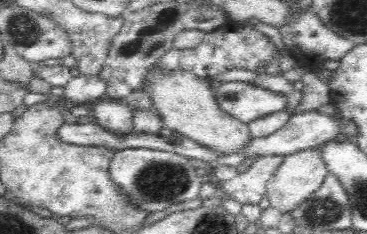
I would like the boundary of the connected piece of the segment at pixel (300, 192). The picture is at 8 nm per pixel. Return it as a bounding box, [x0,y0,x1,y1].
[264,147,328,216]

